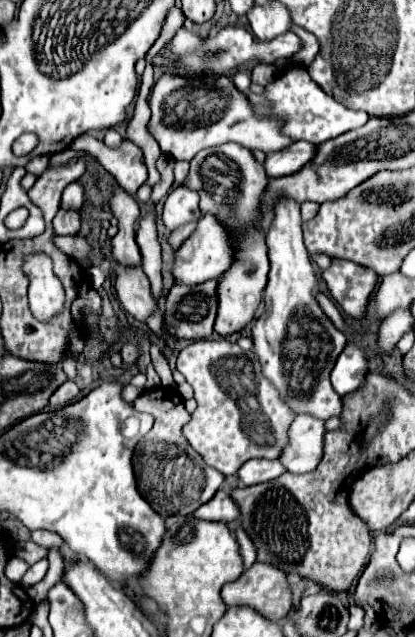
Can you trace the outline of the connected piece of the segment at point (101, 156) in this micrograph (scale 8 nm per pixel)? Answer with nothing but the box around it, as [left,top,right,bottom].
[70,135,148,195]

